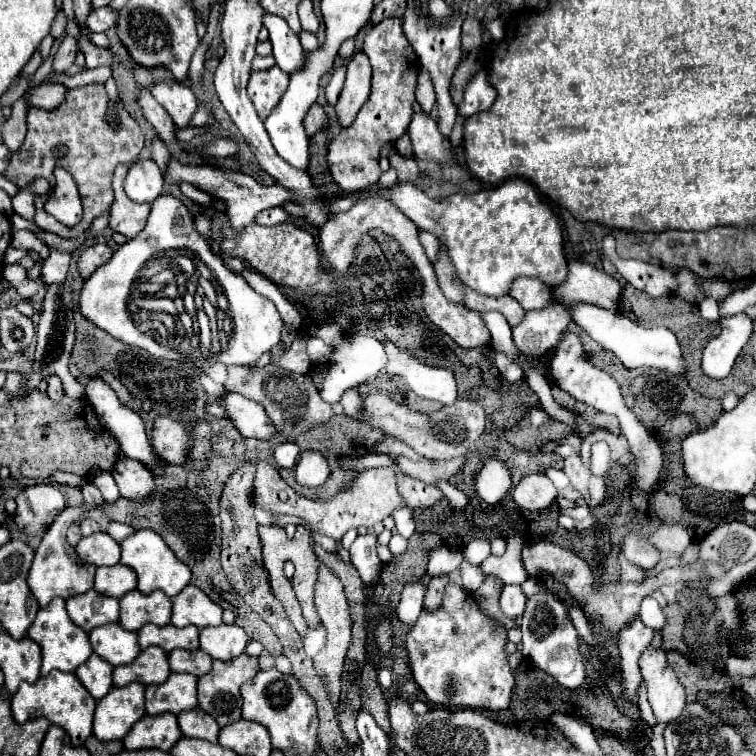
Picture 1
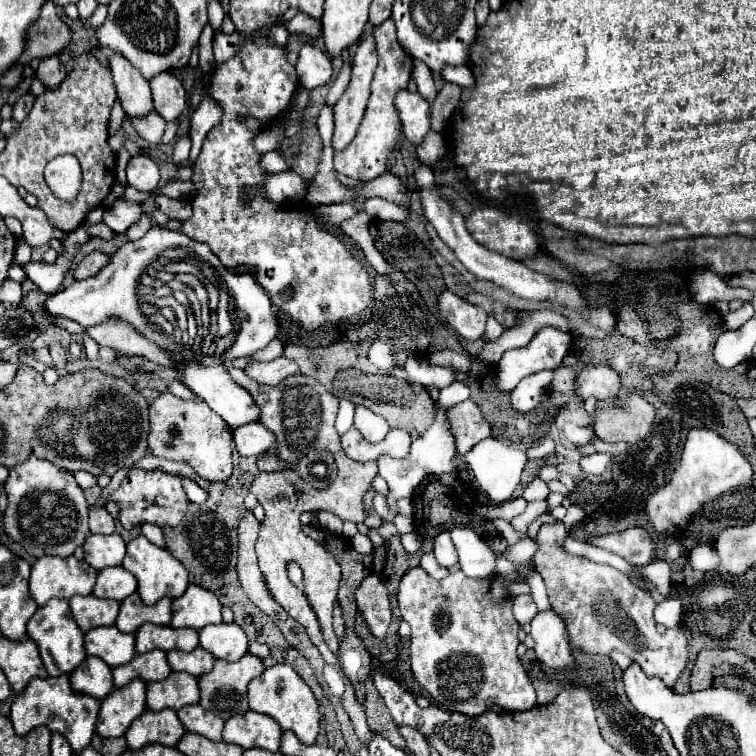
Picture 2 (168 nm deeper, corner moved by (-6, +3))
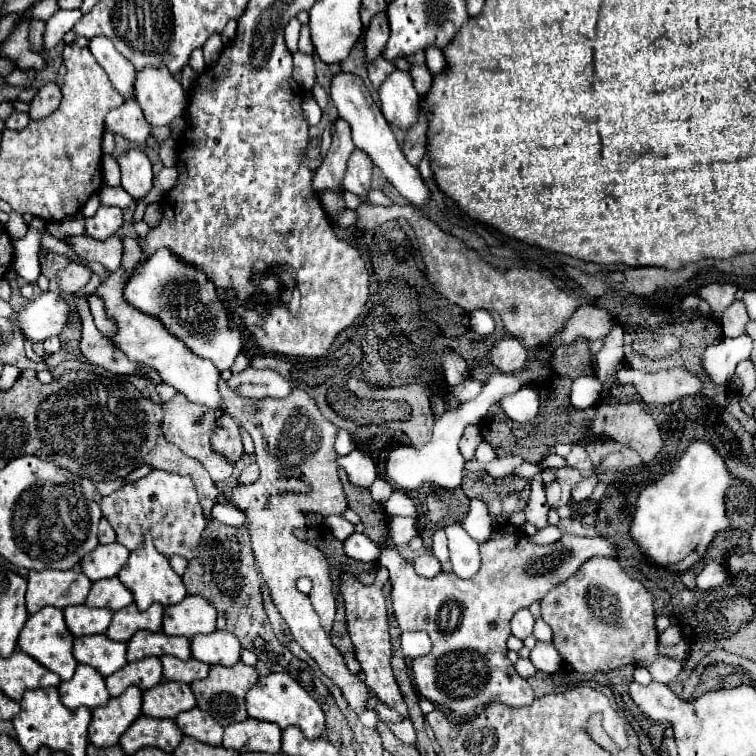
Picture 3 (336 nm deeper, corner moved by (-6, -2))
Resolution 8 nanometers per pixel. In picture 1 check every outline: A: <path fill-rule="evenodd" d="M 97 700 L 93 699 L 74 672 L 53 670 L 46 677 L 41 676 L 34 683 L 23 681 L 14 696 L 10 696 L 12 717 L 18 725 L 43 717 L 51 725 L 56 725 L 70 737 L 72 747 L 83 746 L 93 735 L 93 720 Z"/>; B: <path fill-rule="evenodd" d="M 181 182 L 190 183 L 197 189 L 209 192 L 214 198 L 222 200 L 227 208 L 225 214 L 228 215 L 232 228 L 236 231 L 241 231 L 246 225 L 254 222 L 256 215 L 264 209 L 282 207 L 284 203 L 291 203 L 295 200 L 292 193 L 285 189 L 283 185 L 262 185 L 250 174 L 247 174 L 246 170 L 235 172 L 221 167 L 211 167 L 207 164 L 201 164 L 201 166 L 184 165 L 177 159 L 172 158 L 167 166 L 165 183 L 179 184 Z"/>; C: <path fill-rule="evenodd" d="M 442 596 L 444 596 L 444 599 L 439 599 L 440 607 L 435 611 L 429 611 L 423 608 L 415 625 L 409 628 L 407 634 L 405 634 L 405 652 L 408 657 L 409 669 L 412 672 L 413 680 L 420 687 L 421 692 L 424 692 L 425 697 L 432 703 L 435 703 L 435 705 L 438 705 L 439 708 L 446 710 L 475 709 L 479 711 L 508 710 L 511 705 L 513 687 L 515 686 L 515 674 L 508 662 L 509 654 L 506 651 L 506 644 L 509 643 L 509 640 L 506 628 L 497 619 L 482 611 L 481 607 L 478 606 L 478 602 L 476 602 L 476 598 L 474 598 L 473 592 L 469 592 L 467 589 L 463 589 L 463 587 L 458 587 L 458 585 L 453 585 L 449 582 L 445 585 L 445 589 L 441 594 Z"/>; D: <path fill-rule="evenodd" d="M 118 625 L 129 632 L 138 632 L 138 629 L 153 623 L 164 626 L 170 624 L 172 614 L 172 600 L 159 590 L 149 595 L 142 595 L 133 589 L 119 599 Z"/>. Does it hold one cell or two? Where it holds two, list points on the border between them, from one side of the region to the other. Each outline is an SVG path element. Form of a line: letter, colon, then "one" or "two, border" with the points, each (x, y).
A: one
B: one
C: one
D: one

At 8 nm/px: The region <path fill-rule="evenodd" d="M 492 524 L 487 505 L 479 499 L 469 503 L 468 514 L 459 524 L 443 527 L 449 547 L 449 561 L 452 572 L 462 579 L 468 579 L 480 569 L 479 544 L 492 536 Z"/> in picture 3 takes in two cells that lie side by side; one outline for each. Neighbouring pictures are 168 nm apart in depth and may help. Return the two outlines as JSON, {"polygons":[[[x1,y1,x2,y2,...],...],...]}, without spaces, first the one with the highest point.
{"polygons":[[[479,499,470,500,468,514,459,524,479,544,490,538,492,530,496,528,490,519,487,505]],[[460,524,447,525,443,530,447,536,451,571,462,579,474,576,481,564,478,541,474,540]]]}

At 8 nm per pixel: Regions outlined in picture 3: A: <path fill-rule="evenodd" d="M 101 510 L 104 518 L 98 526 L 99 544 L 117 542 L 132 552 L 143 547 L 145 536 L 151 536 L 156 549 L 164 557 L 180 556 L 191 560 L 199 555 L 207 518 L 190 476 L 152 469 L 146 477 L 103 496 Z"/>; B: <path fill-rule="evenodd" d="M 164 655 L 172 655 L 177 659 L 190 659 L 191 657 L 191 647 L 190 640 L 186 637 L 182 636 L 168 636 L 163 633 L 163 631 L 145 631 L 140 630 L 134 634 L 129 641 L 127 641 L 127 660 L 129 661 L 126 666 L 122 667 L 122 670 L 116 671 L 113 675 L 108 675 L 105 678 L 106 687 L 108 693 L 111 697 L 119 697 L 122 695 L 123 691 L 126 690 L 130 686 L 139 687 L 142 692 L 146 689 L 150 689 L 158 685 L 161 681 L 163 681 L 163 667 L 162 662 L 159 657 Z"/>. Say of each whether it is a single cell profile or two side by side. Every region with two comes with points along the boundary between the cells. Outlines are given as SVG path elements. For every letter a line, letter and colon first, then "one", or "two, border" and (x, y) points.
A: two, border (104, 518), (112, 527), (116, 541)
B: two, border (158, 657), (145, 656), (139, 660), (129, 662)

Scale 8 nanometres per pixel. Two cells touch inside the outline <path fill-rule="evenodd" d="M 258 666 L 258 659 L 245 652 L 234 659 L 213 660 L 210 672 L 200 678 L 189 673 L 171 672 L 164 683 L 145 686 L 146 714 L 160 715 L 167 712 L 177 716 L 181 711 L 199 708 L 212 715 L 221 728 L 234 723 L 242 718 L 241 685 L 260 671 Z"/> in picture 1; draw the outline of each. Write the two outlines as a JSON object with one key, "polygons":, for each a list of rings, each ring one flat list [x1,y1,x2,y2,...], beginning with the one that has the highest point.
{"polygons":[[[246,652,234,659,213,660,210,672,197,678,197,708,202,709,208,715,212,715,221,728,238,721,242,718,241,685,248,679,252,679,260,671,258,666,258,659,251,657]],[[171,672,161,684,145,686,145,711,147,715,160,715,197,708,197,677,189,673]]]}

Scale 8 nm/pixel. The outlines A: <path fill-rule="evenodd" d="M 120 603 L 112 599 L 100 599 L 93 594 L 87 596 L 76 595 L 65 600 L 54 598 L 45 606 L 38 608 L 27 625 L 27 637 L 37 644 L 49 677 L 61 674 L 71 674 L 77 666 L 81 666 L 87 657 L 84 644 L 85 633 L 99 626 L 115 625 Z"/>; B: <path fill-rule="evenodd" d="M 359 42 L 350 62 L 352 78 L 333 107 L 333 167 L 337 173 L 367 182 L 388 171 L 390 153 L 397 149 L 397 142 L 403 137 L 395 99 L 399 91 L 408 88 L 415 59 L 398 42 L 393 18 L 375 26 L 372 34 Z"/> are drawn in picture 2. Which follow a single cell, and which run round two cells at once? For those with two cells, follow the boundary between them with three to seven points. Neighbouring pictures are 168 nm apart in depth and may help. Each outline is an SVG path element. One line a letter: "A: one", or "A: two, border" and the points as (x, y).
A: two, border (69, 601), (69, 610), (73, 620), (84, 633)
B: two, border (370, 35), (375, 41), (377, 63), (369, 97), (355, 134), (342, 150), (335, 153)

